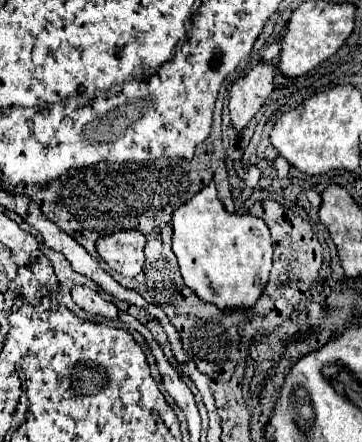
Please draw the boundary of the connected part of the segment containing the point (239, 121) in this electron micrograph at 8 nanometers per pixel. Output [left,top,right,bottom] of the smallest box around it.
[229,63,275,129]

